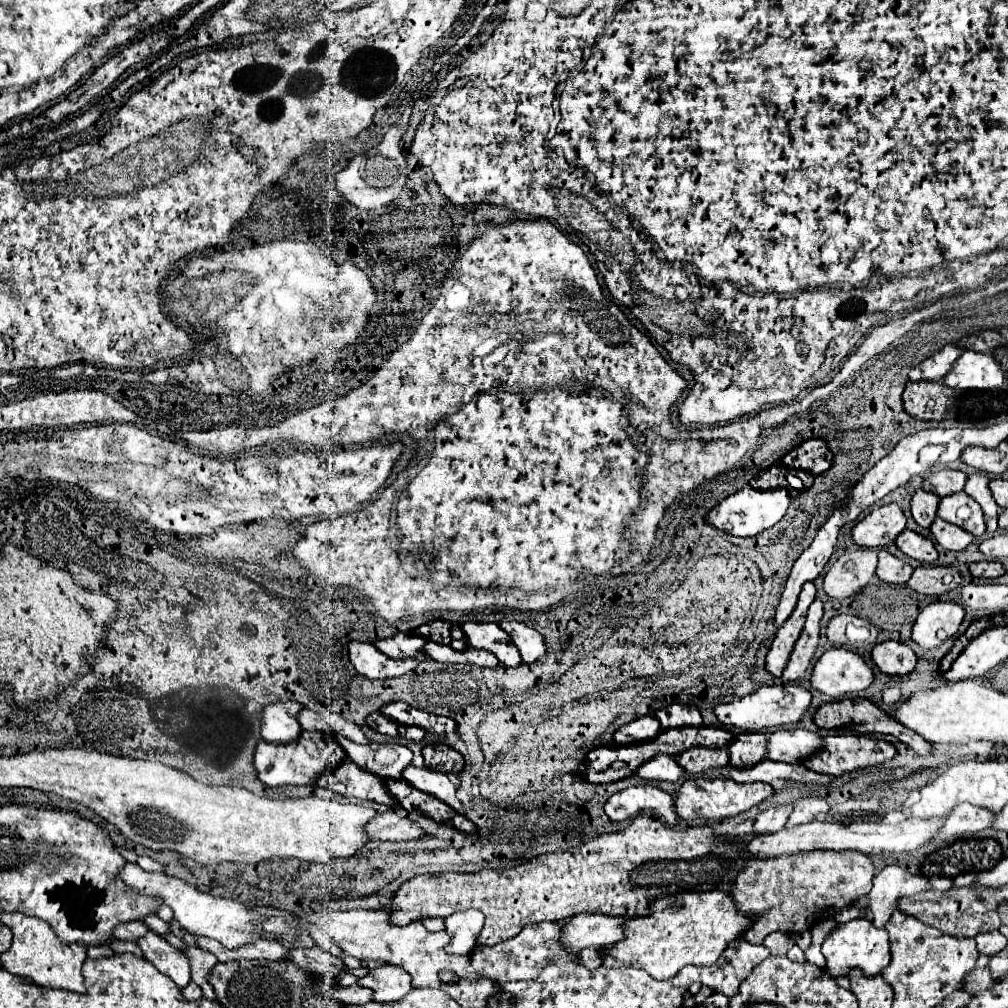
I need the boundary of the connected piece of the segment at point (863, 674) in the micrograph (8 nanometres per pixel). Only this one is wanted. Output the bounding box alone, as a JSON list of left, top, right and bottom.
[810,647,872,699]

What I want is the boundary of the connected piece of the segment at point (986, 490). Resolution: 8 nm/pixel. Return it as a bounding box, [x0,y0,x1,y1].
[964,475,1000,533]

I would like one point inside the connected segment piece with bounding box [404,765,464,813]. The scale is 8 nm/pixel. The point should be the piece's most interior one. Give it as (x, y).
(433, 782)

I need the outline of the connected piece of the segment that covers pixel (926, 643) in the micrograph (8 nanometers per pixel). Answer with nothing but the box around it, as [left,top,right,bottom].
[912,601,964,649]

